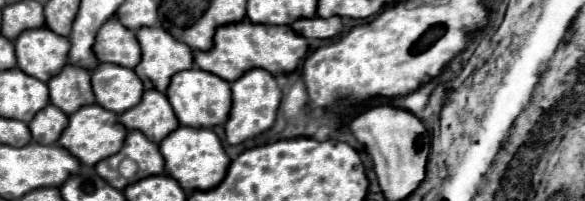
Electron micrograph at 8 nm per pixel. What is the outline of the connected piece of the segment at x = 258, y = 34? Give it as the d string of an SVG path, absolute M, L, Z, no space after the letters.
M245 19L241 23L223 25L221 29L217 29L213 49L195 51L195 65L225 81L237 81L243 73L255 67L261 67L273 75L281 75L281 73L289 75L299 67L301 59L305 59L307 49L309 49L307 39L295 33L289 25L279 25L279 27L257 25Z

